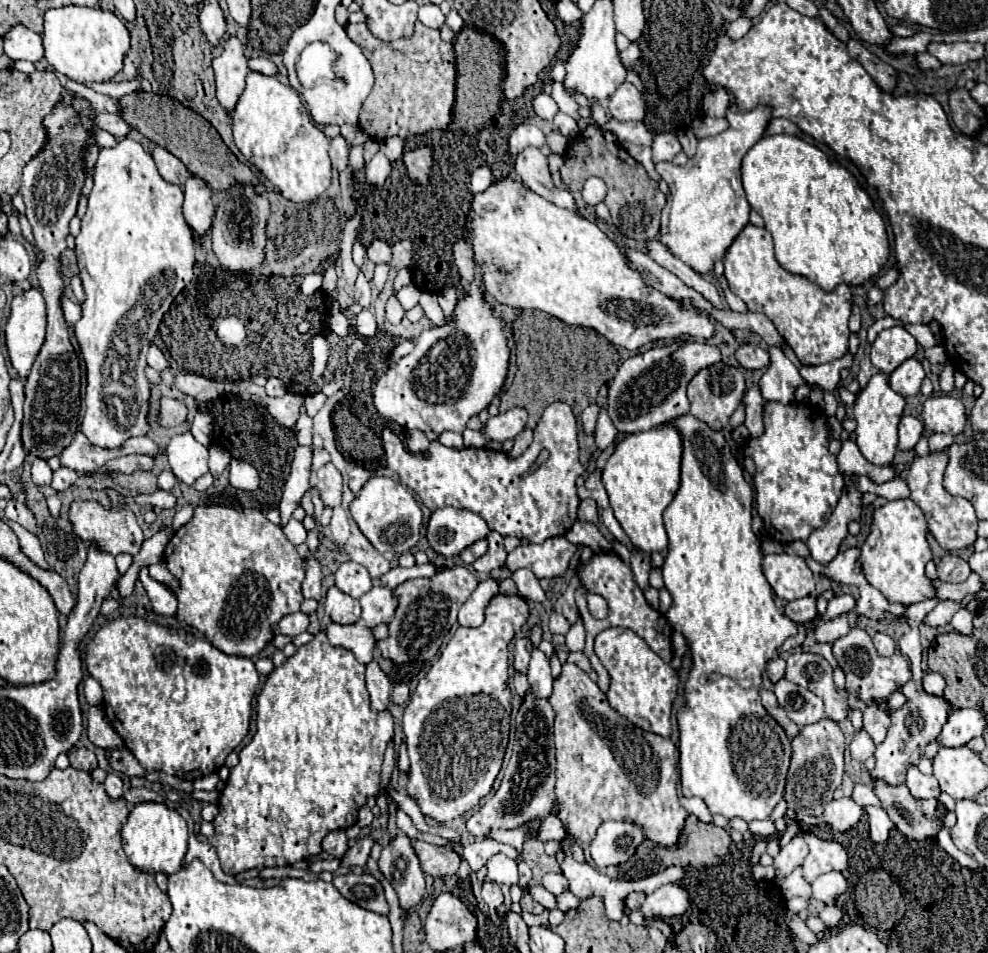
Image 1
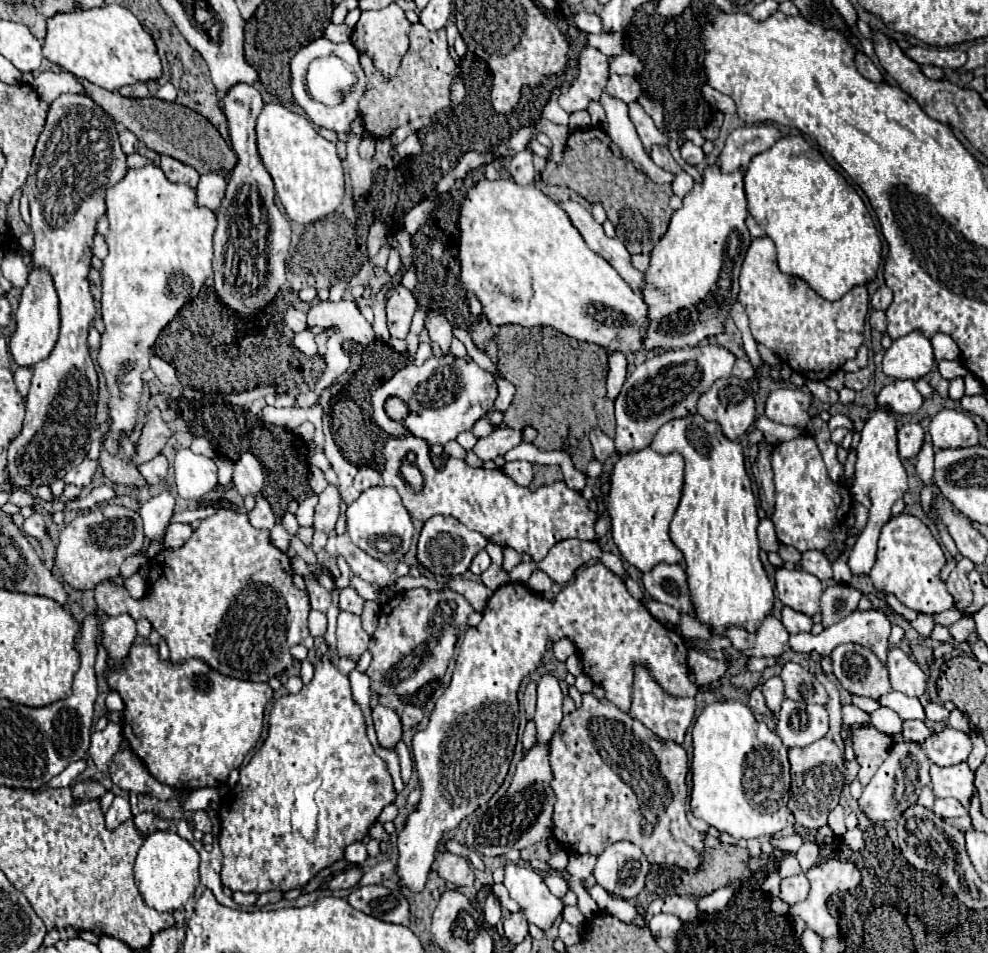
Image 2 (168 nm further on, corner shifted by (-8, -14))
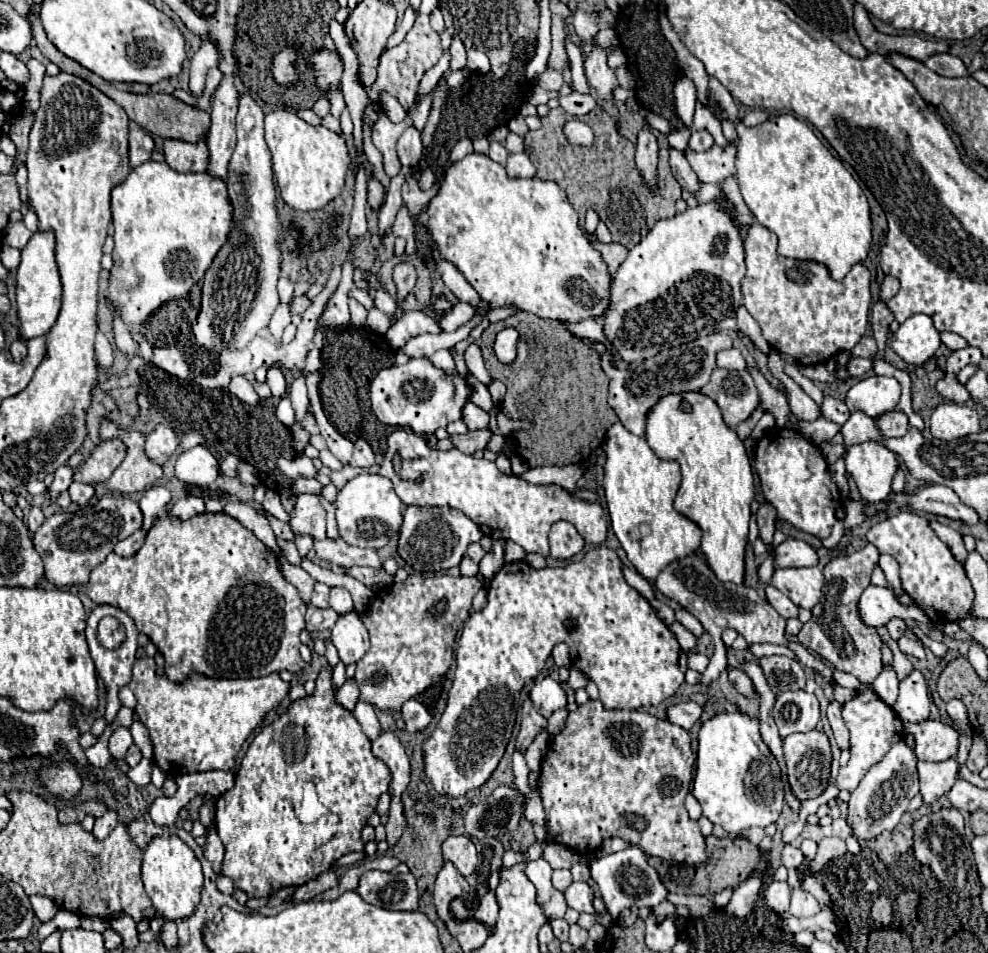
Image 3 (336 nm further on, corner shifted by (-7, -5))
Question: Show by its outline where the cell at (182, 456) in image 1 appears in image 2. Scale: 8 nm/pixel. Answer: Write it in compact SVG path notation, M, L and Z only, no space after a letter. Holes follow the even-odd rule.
M180 449L174 459L176 489L184 499L202 499L218 485L218 467L212 459Z

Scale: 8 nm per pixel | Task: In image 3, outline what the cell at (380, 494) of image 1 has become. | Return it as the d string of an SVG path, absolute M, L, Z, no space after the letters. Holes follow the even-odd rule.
M361 472L355 478L351 478L339 492L335 500L335 518L339 526L339 536L359 548L383 548L389 538L397 536L399 526L401 526L401 512L405 504L399 500L399 496L393 490L391 480L379 476L379 474L369 474Z

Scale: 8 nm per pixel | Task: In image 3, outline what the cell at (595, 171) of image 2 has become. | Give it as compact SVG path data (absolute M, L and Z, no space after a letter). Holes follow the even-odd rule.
M561 106L549 110L549 114L541 118L541 128L529 130L523 140L525 152L537 168L537 176L541 180L555 180L561 188L565 186L569 204L579 214L579 224L583 224L585 210L593 208L599 214L601 222L605 222L605 226L609 228L613 242L631 246L637 244L641 240L641 234L649 232L655 222L675 216L675 200L681 198L683 188L671 172L667 148L659 150L659 192L651 196L645 180L635 168L635 144L617 132L613 118L601 106L579 118L587 122L595 134L595 142L587 148L573 146L563 136L563 124L571 120L565 114L567 112Z

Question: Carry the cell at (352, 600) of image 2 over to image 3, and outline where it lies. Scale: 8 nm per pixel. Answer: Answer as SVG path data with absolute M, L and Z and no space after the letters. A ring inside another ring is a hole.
M331 588L329 606L331 606L337 614L353 612L353 600L351 600L351 594L349 594L345 588Z

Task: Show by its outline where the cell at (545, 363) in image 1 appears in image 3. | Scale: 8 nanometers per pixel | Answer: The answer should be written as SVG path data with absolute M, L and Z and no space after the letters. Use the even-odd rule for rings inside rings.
M517 312L503 322L491 324L481 334L481 338L475 340L475 344L479 344L483 352L489 376L499 378L507 386L505 410L501 402L499 412L503 412L511 420L525 420L533 424L531 430L513 430L509 434L513 452L521 456L529 468L567 466L589 458L591 452L603 444L607 428L619 420L607 404L609 378L599 366L597 352L579 342L579 338L567 332L561 322ZM507 326L517 328L521 340L517 348L517 360L503 366L495 358L493 340L497 332Z

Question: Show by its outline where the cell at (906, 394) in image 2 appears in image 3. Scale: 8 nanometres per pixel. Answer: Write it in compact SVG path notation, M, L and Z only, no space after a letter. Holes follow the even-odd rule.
M871 376L857 382L845 396L849 412L861 410L863 414L877 418L887 410L893 410L899 404L901 386L895 378L889 376Z

